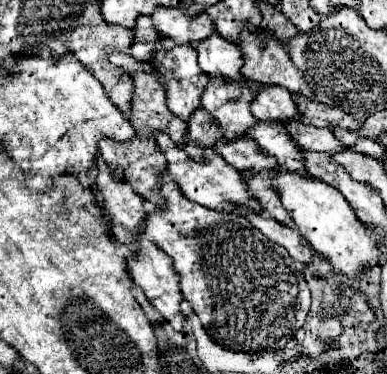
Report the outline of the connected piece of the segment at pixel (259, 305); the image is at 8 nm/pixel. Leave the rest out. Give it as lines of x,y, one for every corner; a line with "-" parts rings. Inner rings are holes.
164,181
162,193
164,193
164,197
168,199
168,207
166,207
164,211
162,211
162,209
156,209
154,213
148,213
146,223
144,223
144,233
146,233
150,239
154,239
154,243
156,243
166,255
172,257
174,269
176,269
178,275
180,275
180,287
182,287
182,293
184,293
186,301
188,301
188,303
214,303
214,325
218,325
218,333
210,333
210,337
212,337
218,345
222,345
224,349
244,351
244,353
264,353
264,351
268,351
268,347
278,349
278,347
282,347
282,341
292,339
292,337
298,333
298,329
302,327
302,323
304,323
302,303
310,303
310,291
308,291
308,283
306,283
302,271
298,271
298,269
294,267
294,259
288,255
288,251
282,249
280,245
268,241
268,239
266,239
256,227
252,227
252,223
250,223
246,217
242,217
242,215
220,213
220,211
212,211
212,209
206,209
206,207
204,207
204,229
202,229
202,207
196,205
196,203
192,203
192,201
188,201
188,199
178,191
178,187
176,187
174,181

